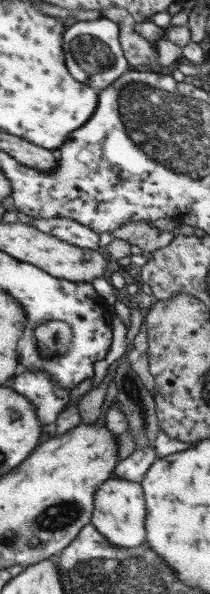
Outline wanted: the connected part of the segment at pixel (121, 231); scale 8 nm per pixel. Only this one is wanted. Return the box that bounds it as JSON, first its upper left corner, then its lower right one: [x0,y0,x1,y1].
[111,219,177,253]

